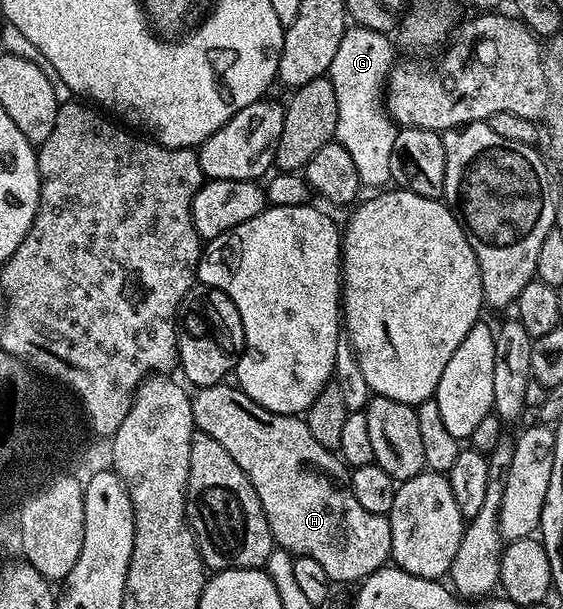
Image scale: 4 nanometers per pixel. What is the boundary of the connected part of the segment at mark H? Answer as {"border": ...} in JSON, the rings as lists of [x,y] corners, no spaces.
{"border":[[[227,381],[214,383],[212,387],[198,388],[191,400],[191,408],[193,409],[193,421],[196,428],[202,434],[213,437],[213,441],[217,441],[217,445],[221,445],[221,449],[225,449],[225,453],[229,453],[229,457],[233,457],[233,461],[237,461],[239,468],[249,477],[249,481],[253,485],[253,489],[257,493],[257,497],[267,514],[267,520],[271,526],[271,536],[274,537],[276,544],[280,548],[284,547],[285,550],[292,551],[292,556],[295,557],[300,555],[313,557],[313,561],[317,561],[323,566],[325,573],[331,578],[332,584],[335,585],[339,585],[339,583],[358,584],[360,581],[369,578],[374,571],[388,566],[389,560],[393,555],[393,536],[391,534],[390,518],[385,515],[378,515],[377,513],[369,513],[362,507],[361,501],[357,501],[357,497],[351,492],[349,471],[342,458],[334,450],[323,448],[317,443],[316,438],[309,431],[306,418],[299,415],[278,415],[273,413],[269,409],[257,405],[257,401],[253,401],[245,392],[239,390],[238,386],[232,385]]]}

